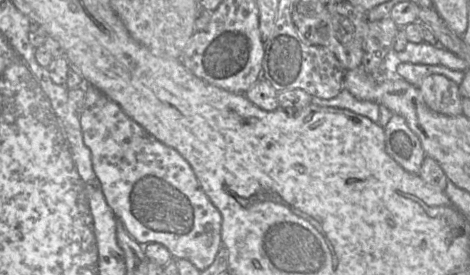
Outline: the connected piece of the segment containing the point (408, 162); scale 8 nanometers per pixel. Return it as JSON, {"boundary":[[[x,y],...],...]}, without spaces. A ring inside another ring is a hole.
{"boundary":[[[393,114],[384,127],[384,131],[387,153],[406,171],[418,174],[426,154],[419,137],[410,129],[405,118],[401,115]]]}

